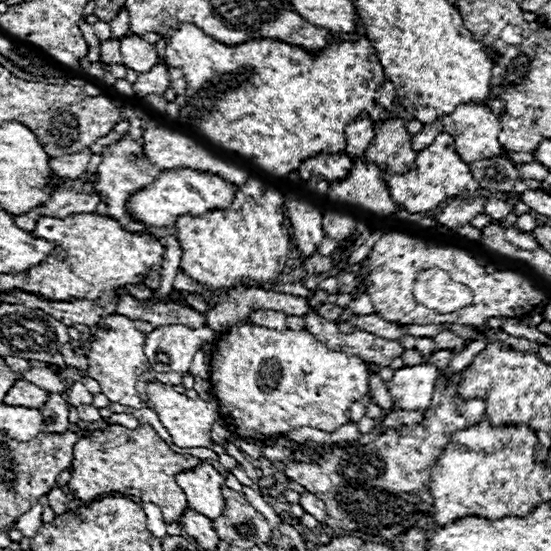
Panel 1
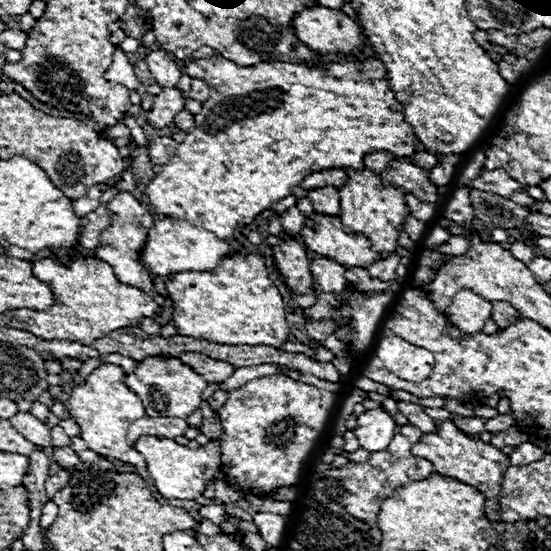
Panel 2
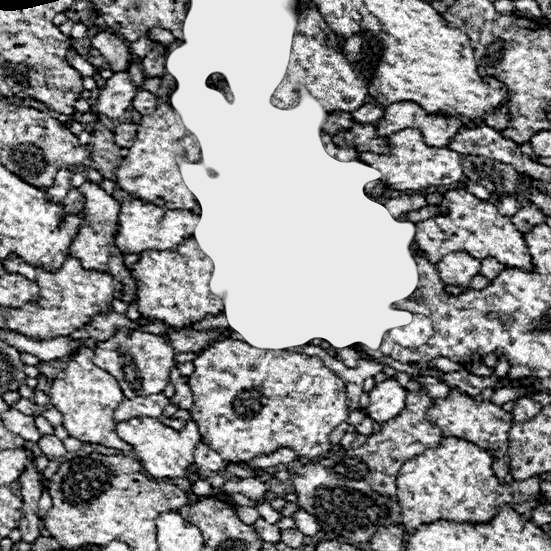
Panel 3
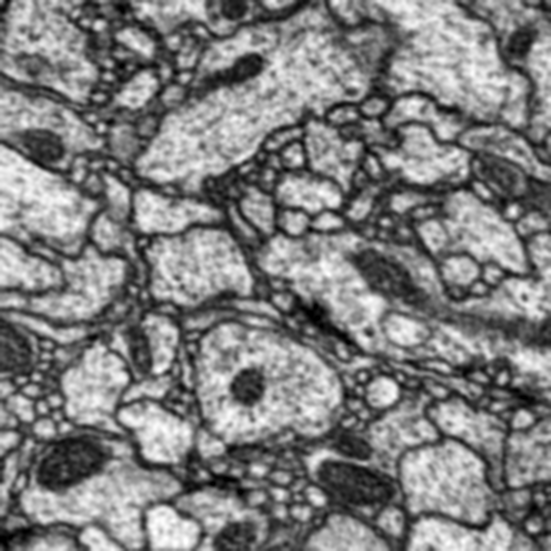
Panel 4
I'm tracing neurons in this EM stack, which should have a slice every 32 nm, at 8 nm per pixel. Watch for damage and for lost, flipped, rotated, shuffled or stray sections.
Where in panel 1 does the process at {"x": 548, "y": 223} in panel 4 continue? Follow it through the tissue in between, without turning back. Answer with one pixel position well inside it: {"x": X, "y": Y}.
{"x": 550, "y": 238}

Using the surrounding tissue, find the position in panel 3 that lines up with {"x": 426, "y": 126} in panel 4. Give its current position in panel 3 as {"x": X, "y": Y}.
{"x": 416, "y": 132}

